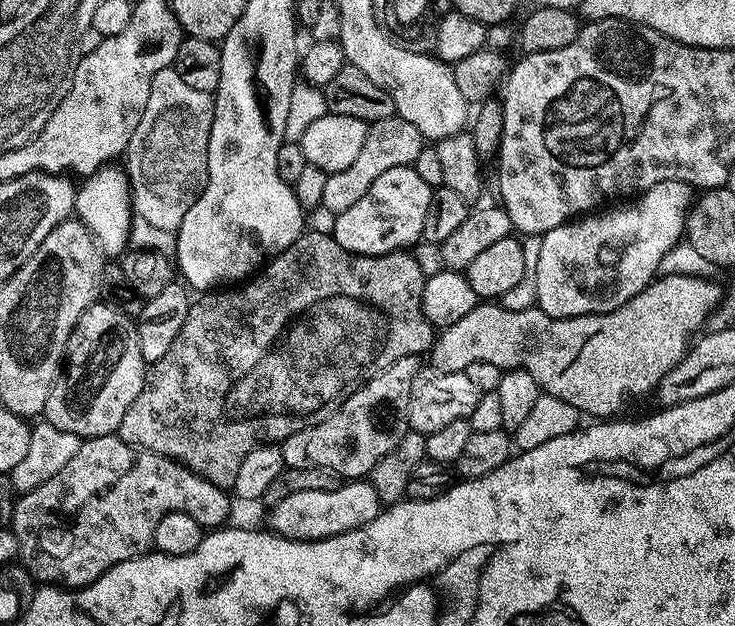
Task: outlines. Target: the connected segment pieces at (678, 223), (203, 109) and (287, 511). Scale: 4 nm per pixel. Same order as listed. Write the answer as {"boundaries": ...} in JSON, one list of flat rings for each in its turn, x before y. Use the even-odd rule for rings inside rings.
{"boundaries":[[[658,182,639,193,631,202,581,215,544,233,540,237,542,250,538,250,536,307,554,318,574,318,613,312,618,306,630,302,634,294,656,279,662,258,666,258,675,244,681,243,685,220,693,203,694,189,686,182]],[[175,67,154,74,142,122,134,129,126,153,132,211,139,219,167,232,182,226,186,210,194,206,208,181,208,143,213,118,213,93,192,89,178,78]],[[361,478,341,482,334,490,298,490,298,494,290,494,287,498,282,498,282,502,271,505,267,511,267,527,271,531,278,532,291,540,325,540,334,538,338,534,346,534,350,530,358,530,374,522,374,518,380,516,382,505,371,479]]]}

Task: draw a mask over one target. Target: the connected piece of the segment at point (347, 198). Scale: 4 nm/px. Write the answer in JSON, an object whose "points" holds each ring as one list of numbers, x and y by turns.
{"points":[[395,115,371,121,366,142,362,145,358,158,354,158,354,162,350,162,346,170,328,173,321,198,322,207,335,213,350,210,350,206,354,206,354,202,358,202,358,198,362,198,362,194,366,194,366,190,374,186,374,178,386,174,386,170,394,170,394,166,415,165,418,154,422,154,424,147,424,135,411,122,406,122,406,118]]}

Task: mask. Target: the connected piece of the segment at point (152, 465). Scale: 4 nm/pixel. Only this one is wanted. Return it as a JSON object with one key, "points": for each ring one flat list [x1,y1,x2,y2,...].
{"points":[[116,434,94,436,81,443,78,454,74,454,54,478,23,493,15,501,10,513,10,530,16,536,19,563,27,568,33,581,44,586,83,588,106,574,106,570,118,566,118,562,133,560,149,551,154,542,154,530,166,514,190,514,190,518,205,530,215,530,229,523,231,499,233,497,225,489,206,482,206,478,194,474,176,460,130,446]]}

